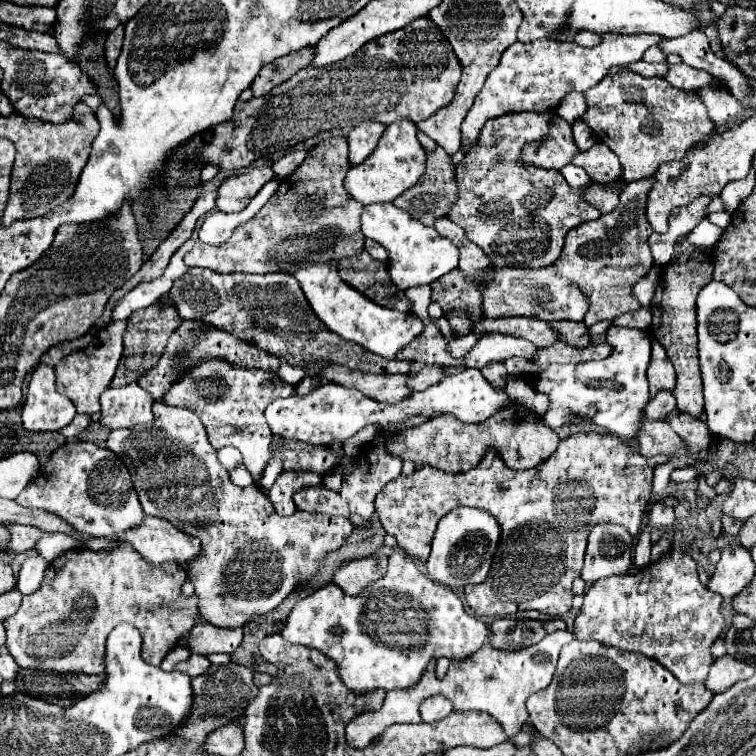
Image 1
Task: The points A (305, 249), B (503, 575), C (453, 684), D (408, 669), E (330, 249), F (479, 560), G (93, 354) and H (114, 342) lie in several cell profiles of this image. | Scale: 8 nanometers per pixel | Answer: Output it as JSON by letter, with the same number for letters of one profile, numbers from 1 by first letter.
{"A":1,"B":2,"C":3,"D":4,"E":1,"F":5,"G":6,"H":6}

